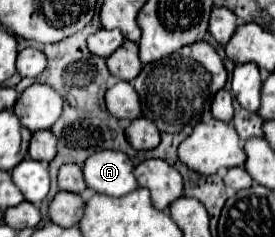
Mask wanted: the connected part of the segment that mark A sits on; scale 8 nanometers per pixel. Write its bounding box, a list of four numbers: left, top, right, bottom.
[83,151,137,197]

